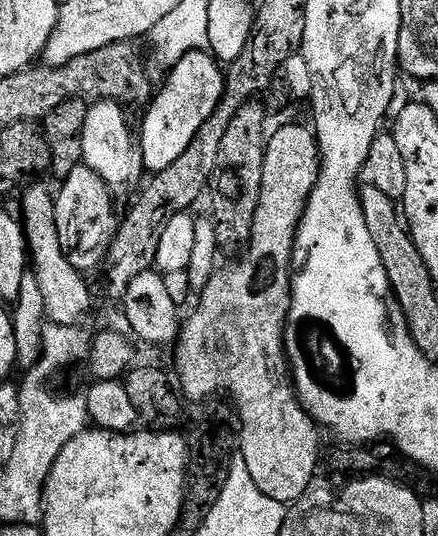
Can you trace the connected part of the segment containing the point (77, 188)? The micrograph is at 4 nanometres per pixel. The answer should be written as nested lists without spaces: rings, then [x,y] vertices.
[[[80,166],[73,170],[73,174],[69,174],[67,180],[62,181],[60,188],[63,189],[55,196],[55,225],[57,226],[57,234],[61,238],[63,253],[69,266],[73,266],[75,271],[90,274],[98,264],[100,267],[106,261],[107,249],[115,241],[117,216],[115,220],[115,212],[111,209],[111,196],[107,193],[110,192],[109,186],[96,172],[85,166]]]

